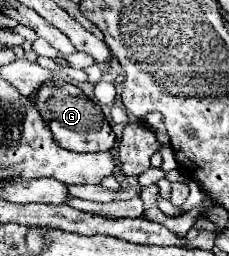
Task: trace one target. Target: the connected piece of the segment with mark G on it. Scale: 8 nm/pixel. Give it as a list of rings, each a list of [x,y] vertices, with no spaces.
[[[52,80],[44,88],[36,92],[36,108],[46,120],[48,128],[54,134],[54,140],[58,146],[72,150],[72,152],[104,152],[112,150],[116,144],[116,134],[112,132],[106,116],[102,114],[100,106],[92,102],[78,86],[62,82],[62,80]]]

